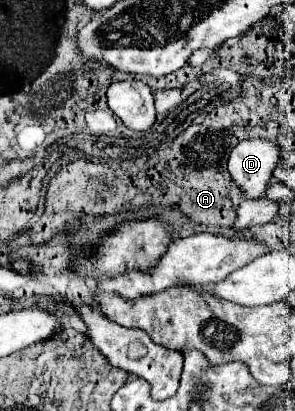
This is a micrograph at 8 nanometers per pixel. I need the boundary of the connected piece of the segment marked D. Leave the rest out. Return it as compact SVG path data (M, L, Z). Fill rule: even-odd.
M266 138L242 140L236 148L232 148L228 158L228 172L234 182L244 190L246 198L264 196L272 170L278 164L278 144Z

